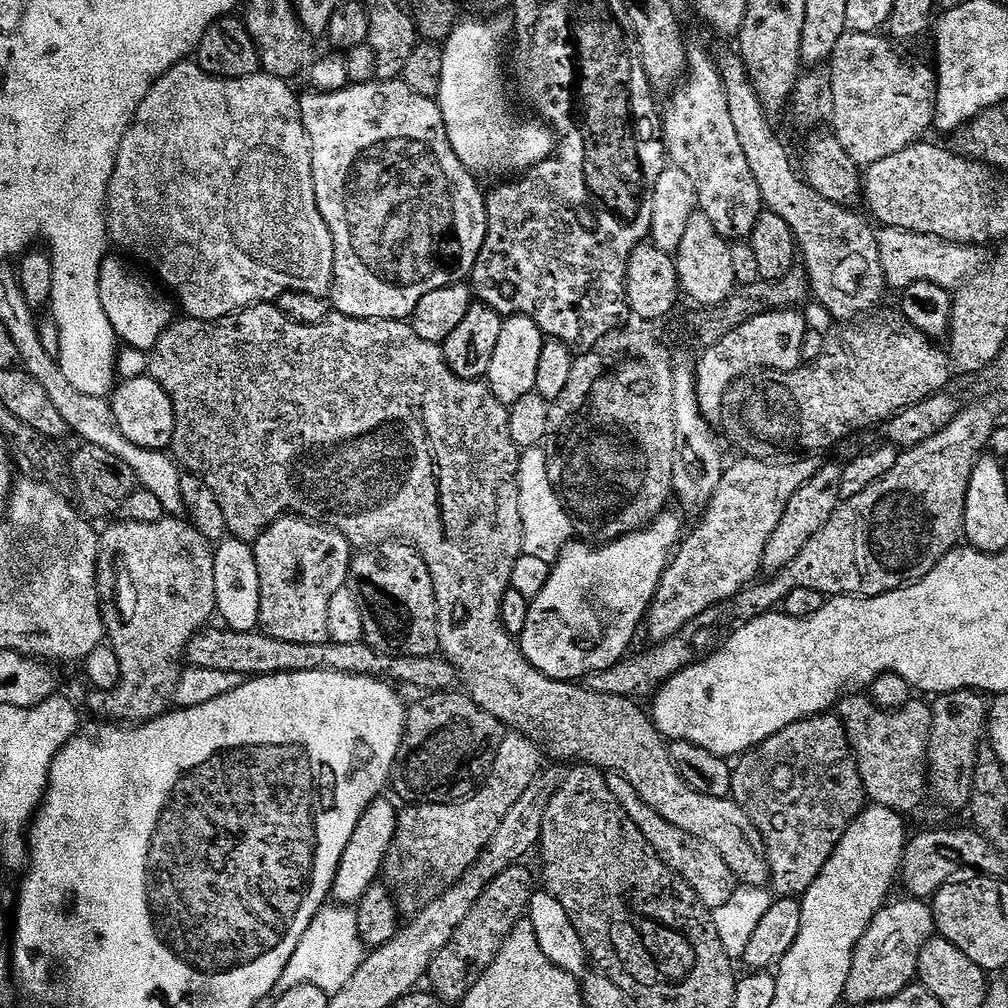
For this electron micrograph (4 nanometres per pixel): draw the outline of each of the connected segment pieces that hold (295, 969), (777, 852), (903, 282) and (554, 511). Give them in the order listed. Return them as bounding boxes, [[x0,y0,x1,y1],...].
[[276,906,365,994],[731,714,866,897],[876,227,986,291],[520,450,573,565]]

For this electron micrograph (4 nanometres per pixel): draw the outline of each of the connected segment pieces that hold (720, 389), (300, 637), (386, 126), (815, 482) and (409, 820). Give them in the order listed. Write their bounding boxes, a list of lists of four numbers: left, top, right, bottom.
[[695,311,810,405],[254,515,354,643],[299,79,488,321],[763,463,844,570],[382,730,542,918]]

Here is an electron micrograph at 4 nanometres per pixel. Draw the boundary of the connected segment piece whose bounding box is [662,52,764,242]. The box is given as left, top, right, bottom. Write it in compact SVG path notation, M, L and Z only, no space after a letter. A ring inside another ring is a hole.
M704 52L691 53L690 56L690 68L692 64L692 72L696 76L688 76L684 80L684 85L677 90L672 96L672 101L668 105L663 105L662 108L662 139L664 142L664 151L666 153L667 159L671 161L673 165L682 170L686 170L686 175L689 176L690 182L694 182L694 190L696 191L696 202L698 205L698 210L702 214L705 214L706 219L708 219L713 225L714 230L718 231L718 234L723 240L729 242L744 242L747 241L753 232L754 226L757 224L757 218L764 210L762 194L758 190L758 182L754 182L754 170L750 170L750 162L746 162L746 154L742 154L742 142L738 142L738 133L734 130L734 121L730 119L730 106L726 102L726 90L724 89L724 83L720 77L717 65L712 64L708 61L708 56Z

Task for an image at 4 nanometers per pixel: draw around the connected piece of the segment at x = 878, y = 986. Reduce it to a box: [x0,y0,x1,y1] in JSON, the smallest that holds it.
[844,899,934,1006]

